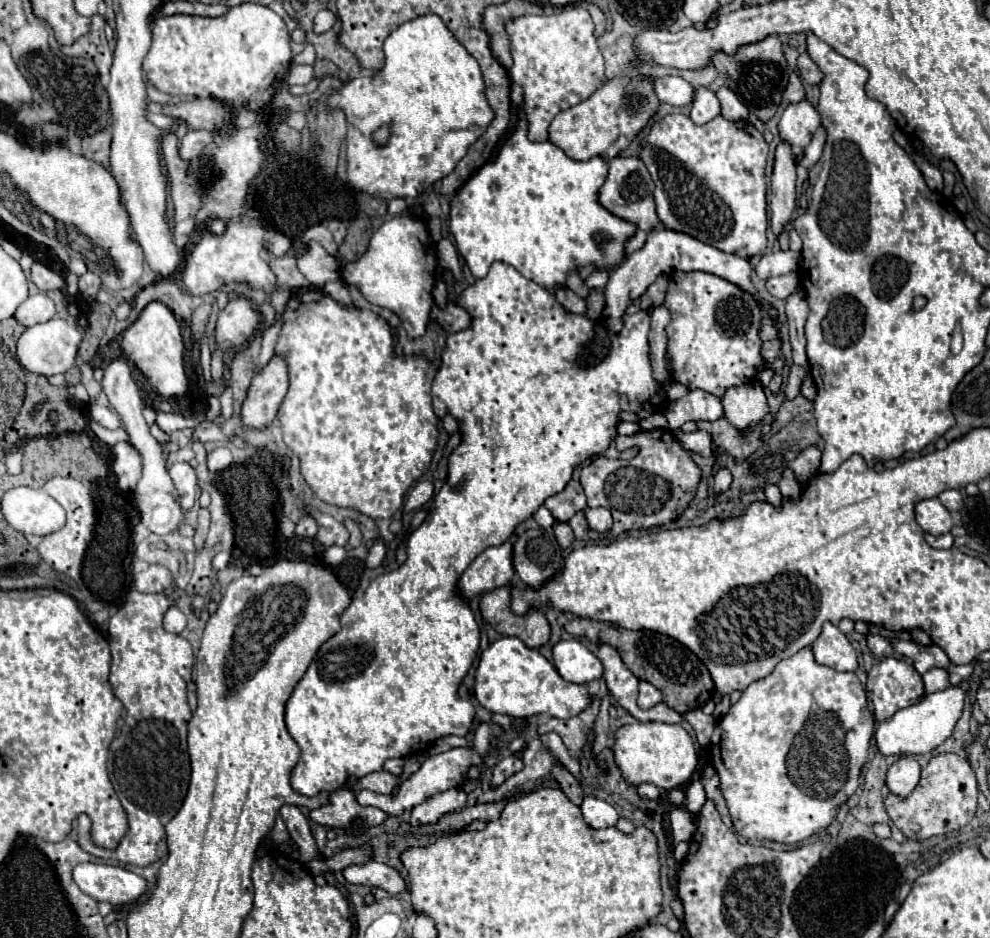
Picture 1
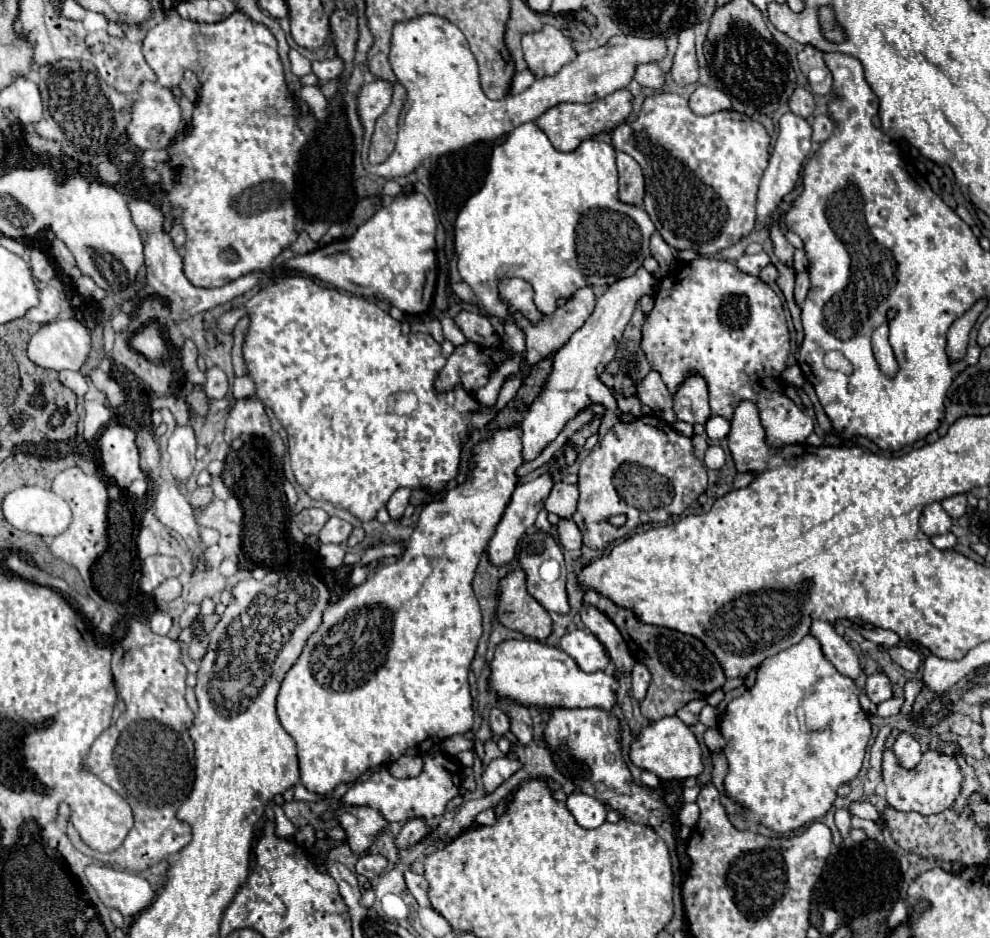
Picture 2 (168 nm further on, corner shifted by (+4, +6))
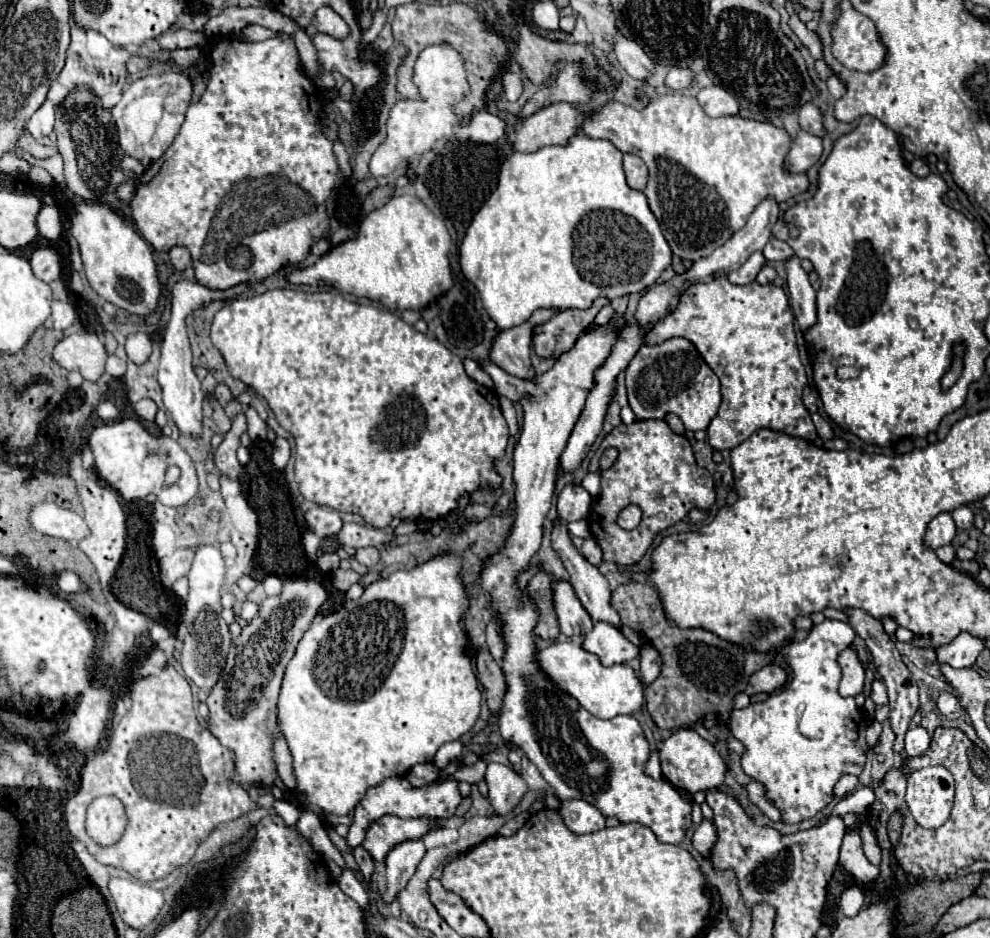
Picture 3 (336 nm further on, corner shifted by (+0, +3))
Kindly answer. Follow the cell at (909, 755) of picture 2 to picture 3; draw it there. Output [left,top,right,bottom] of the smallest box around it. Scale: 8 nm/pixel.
[904,725,930,757]

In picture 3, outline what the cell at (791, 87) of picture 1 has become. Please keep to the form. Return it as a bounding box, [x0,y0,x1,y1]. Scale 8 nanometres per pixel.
[798,101,824,135]

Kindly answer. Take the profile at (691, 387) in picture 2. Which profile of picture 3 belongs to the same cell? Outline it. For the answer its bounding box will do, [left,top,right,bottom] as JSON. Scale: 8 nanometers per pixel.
[626,337,720,431]

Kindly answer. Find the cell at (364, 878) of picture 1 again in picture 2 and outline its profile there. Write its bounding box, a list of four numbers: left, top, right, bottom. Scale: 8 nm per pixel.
[406,872,432,908]

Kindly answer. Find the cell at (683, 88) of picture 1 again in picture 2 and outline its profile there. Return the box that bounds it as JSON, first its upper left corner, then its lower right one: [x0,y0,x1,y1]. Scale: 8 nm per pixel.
[634,62,664,88]

